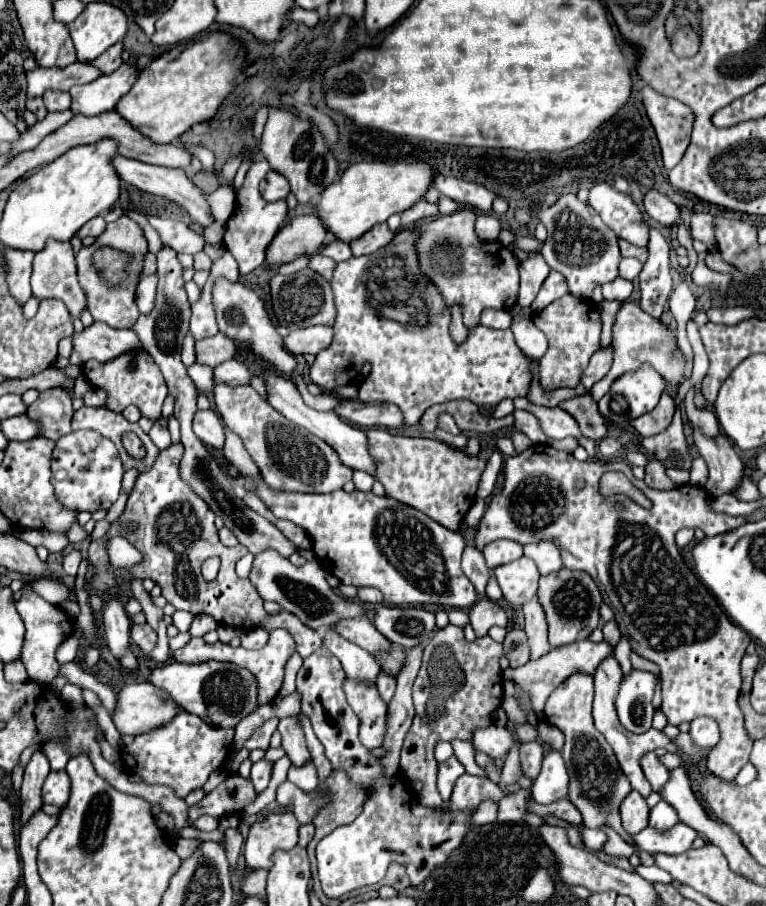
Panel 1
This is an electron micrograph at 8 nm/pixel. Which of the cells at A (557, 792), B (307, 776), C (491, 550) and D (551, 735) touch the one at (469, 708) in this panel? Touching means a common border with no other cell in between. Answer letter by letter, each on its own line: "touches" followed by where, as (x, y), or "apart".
A: apart
B: apart
C: apart
D: apart

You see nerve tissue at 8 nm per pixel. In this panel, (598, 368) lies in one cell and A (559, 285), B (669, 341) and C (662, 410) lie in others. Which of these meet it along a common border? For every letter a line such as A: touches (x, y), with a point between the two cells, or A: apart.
A: apart
B: touches (608, 370)
C: apart

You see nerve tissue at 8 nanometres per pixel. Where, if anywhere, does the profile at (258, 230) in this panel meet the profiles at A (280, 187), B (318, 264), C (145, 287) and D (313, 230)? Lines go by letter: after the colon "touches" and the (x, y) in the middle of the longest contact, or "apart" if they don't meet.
A: touches (260, 192)
B: apart
C: apart
D: touches (270, 243)

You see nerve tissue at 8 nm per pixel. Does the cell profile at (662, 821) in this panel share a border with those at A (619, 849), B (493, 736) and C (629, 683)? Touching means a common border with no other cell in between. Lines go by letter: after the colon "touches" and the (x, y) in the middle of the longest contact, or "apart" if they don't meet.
A: apart
B: apart
C: apart

